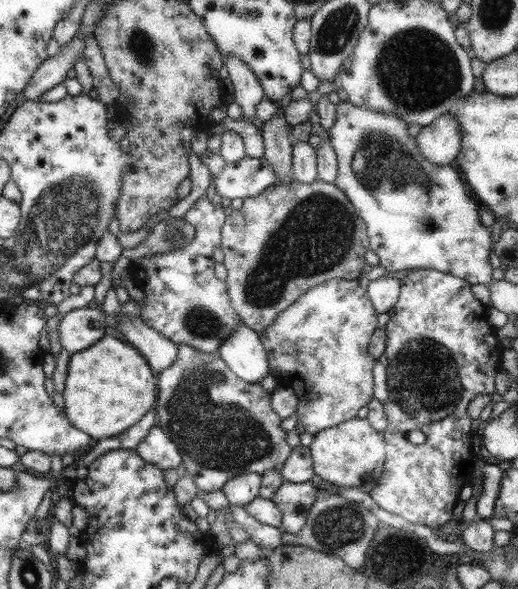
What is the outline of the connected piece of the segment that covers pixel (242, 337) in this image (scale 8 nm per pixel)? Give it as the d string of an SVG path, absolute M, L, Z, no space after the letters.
M237 324L217 351L232 372L247 383L257 383L269 371L268 354L260 342L259 333Z

